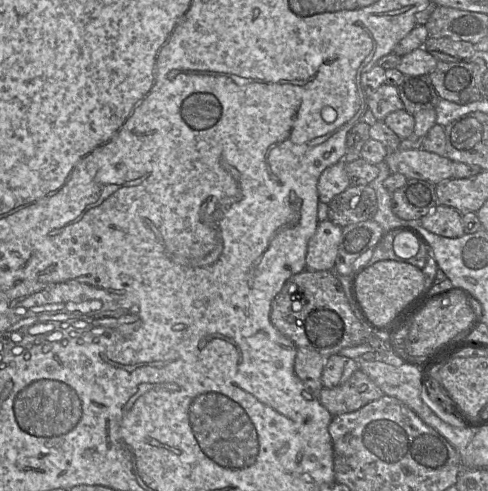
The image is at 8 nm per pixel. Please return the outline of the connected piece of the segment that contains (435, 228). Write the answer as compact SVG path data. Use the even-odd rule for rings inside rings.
M437 205L420 219L420 224L428 231L447 238L457 238L465 234L462 213L446 205Z

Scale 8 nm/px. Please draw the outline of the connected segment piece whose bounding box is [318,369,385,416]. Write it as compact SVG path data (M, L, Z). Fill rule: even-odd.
M357 369L345 383L334 388L323 387L318 392L318 399L331 415L337 416L354 412L383 395L370 378Z

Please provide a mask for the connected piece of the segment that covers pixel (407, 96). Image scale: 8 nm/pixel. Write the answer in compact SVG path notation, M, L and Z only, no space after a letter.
M429 75L406 76L397 89L403 109L412 115L423 109L434 108L440 99Z

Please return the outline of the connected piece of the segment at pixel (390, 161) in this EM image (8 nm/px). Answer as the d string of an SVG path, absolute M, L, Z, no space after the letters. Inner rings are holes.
M422 148L389 152L384 161L391 173L401 173L407 179L438 184L452 178L452 160Z

